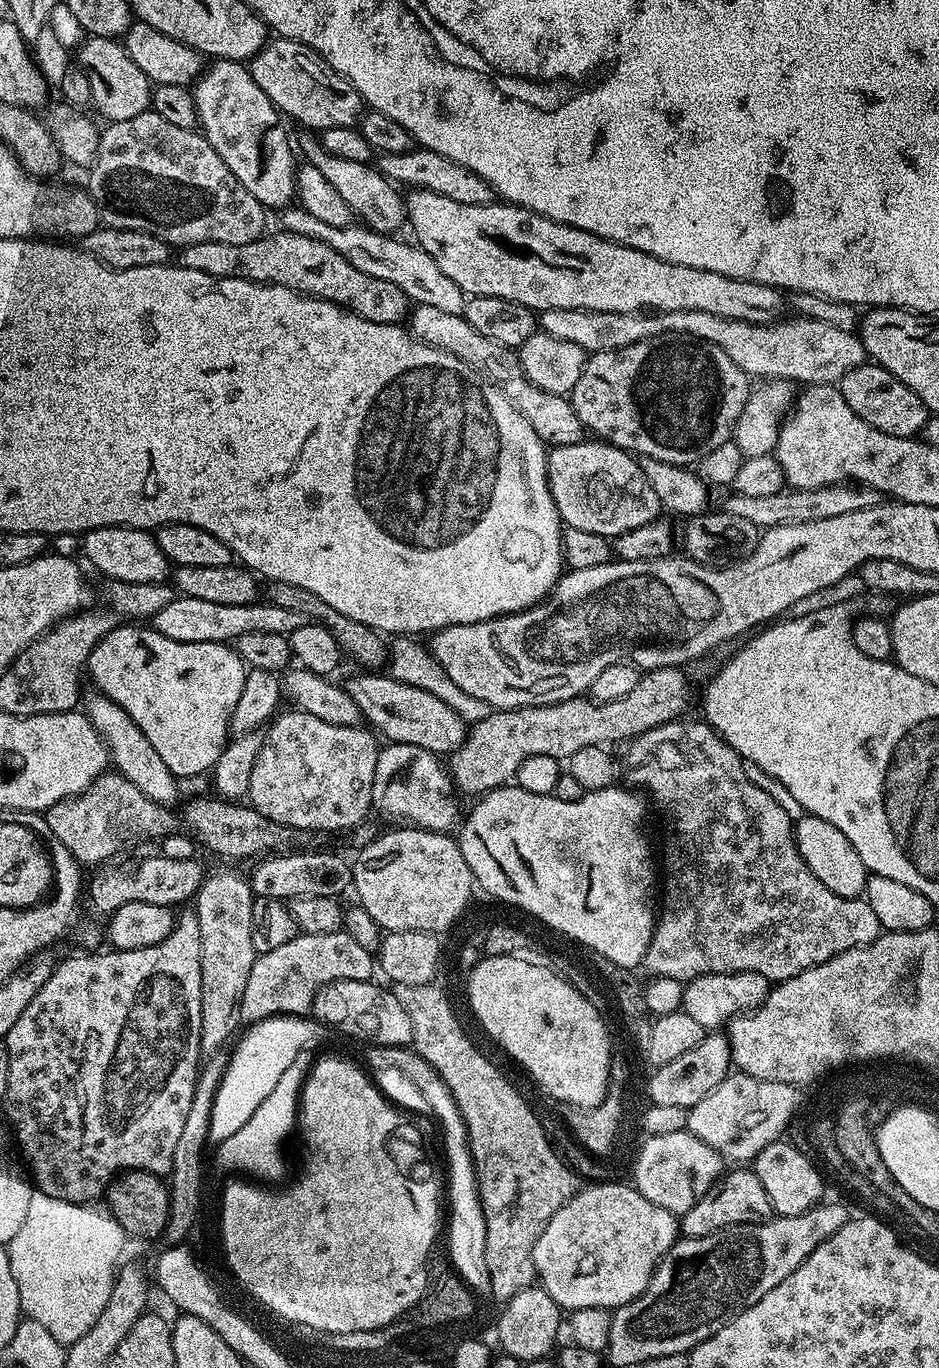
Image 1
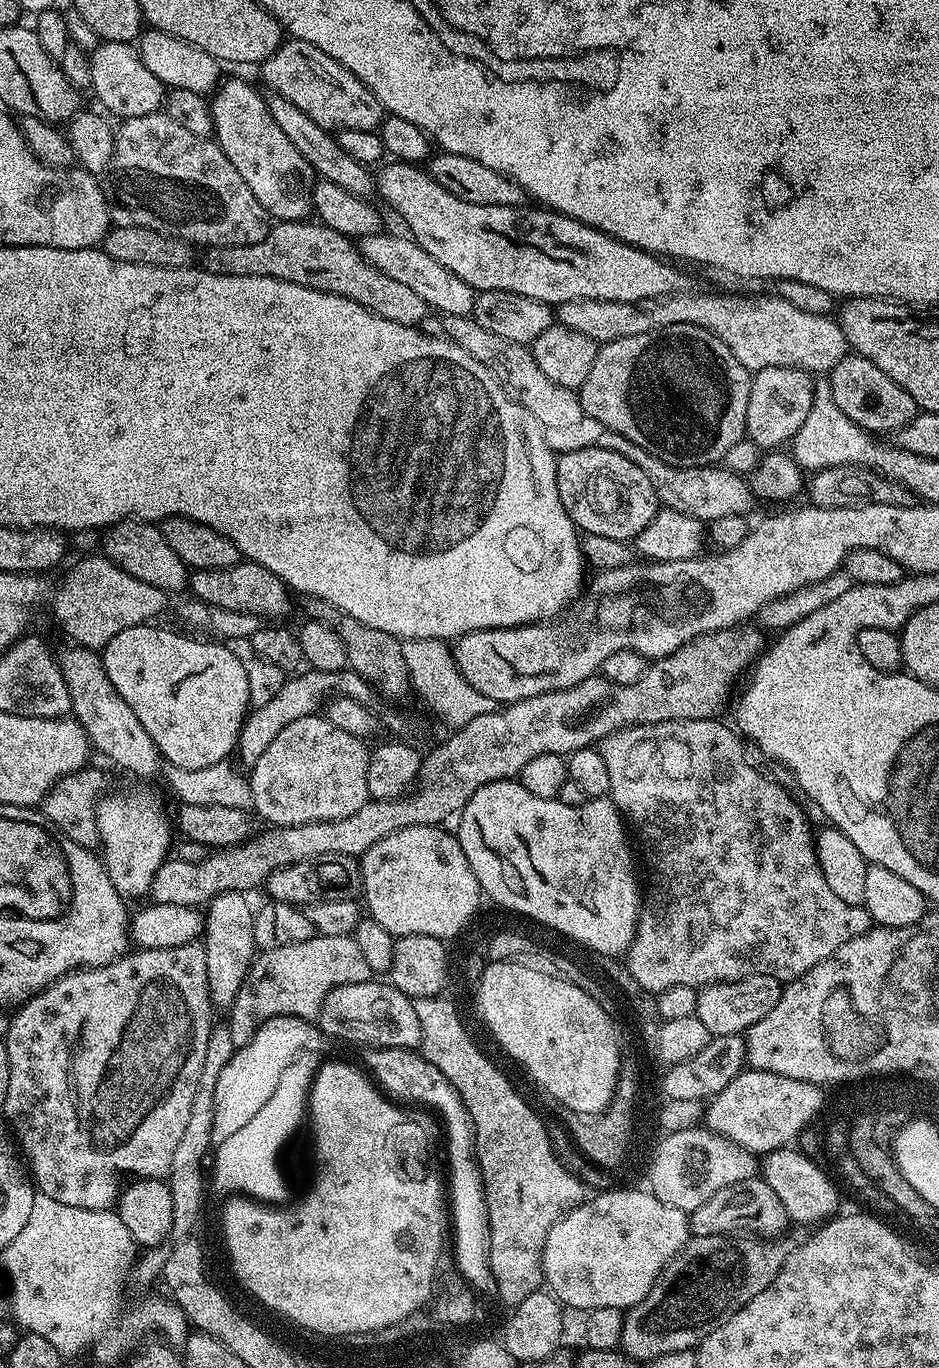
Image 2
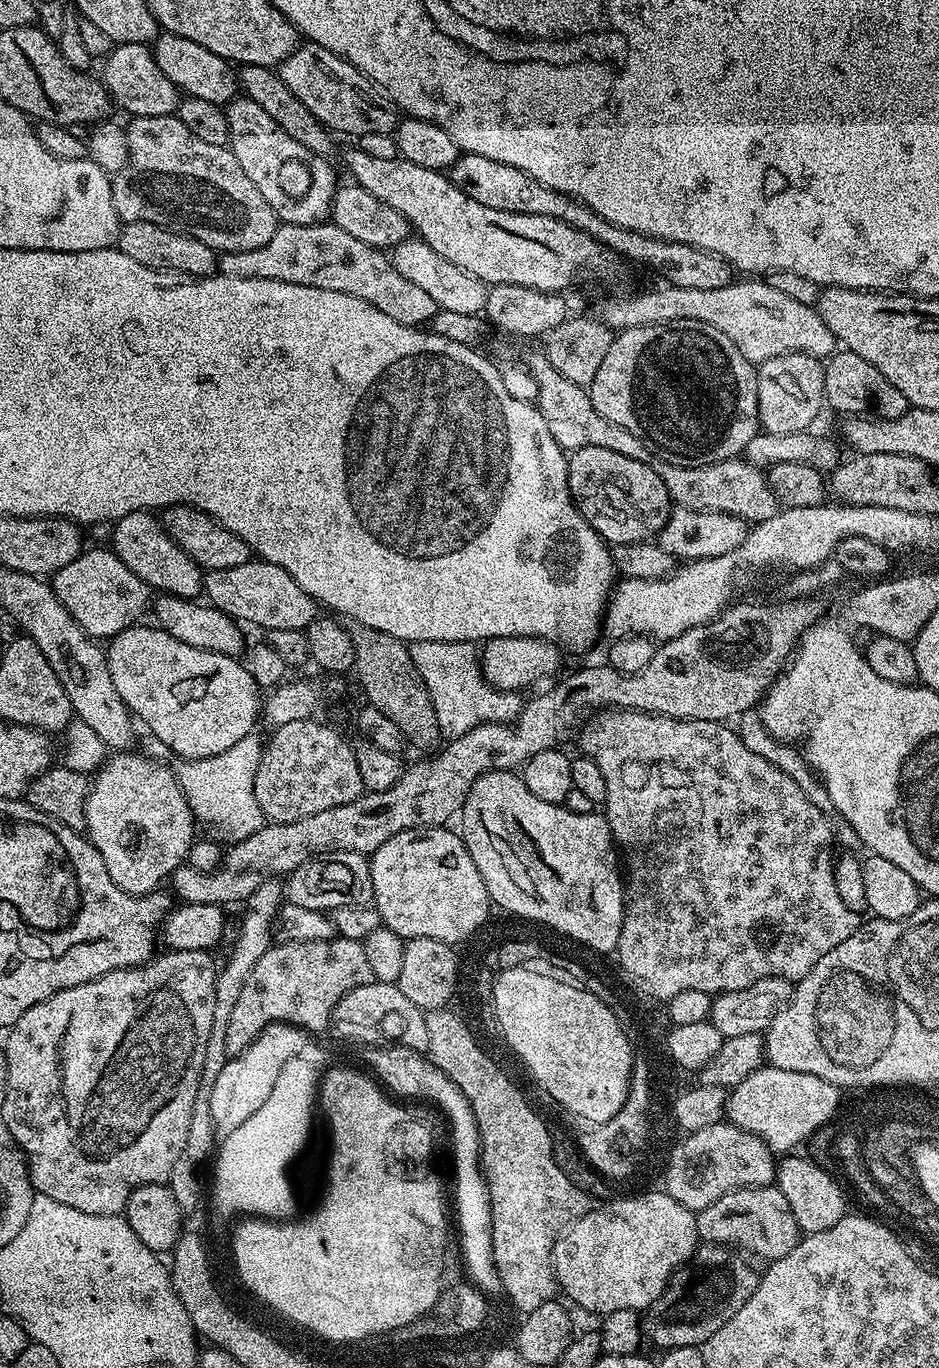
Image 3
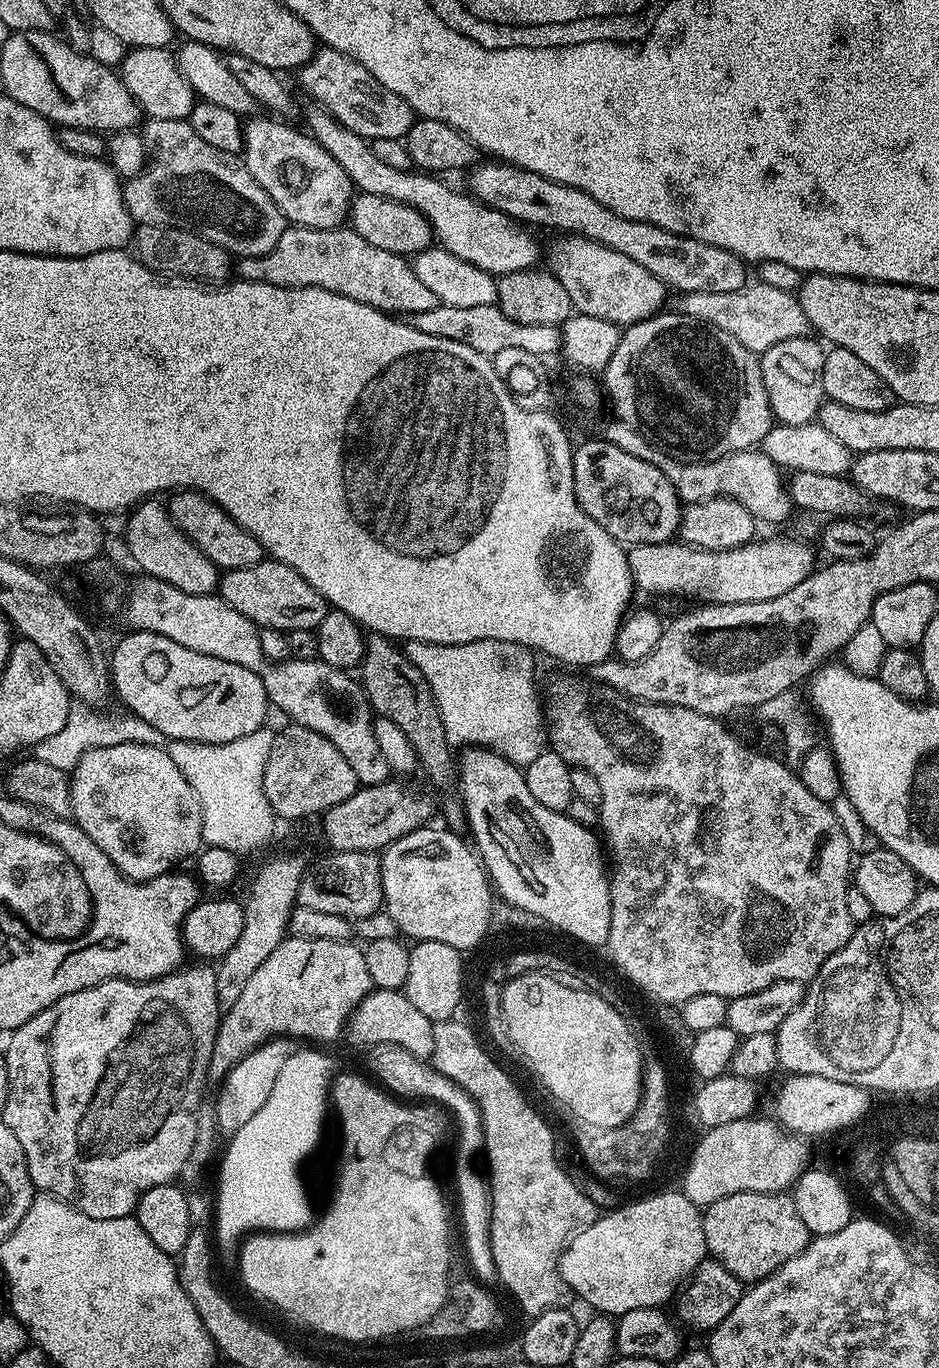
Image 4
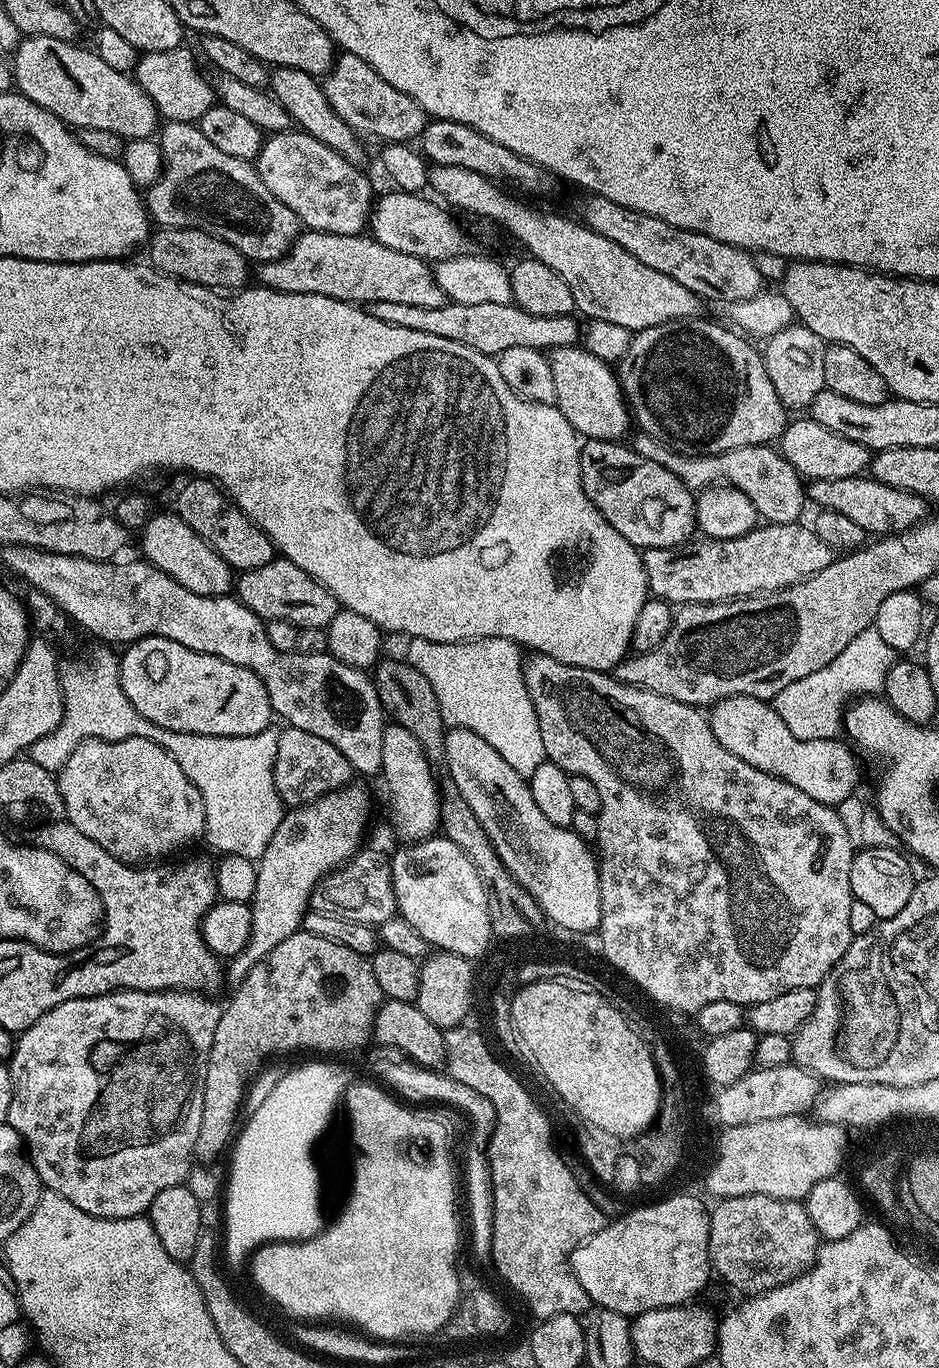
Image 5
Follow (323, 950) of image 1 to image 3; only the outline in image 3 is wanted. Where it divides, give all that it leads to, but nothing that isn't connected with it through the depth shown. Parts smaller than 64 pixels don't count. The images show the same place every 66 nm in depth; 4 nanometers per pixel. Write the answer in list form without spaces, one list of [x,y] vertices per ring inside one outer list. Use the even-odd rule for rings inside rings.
[[[359,940],[280,942],[268,947],[266,954],[258,958],[258,966],[250,970],[242,986],[242,995],[230,1013],[230,1022],[226,1026],[229,1057],[246,1051],[273,1021],[293,1024],[311,1034],[318,1033],[319,1028],[327,1029],[334,1006],[338,1006],[341,998],[359,984],[371,980],[370,962],[366,962],[366,950]]]

